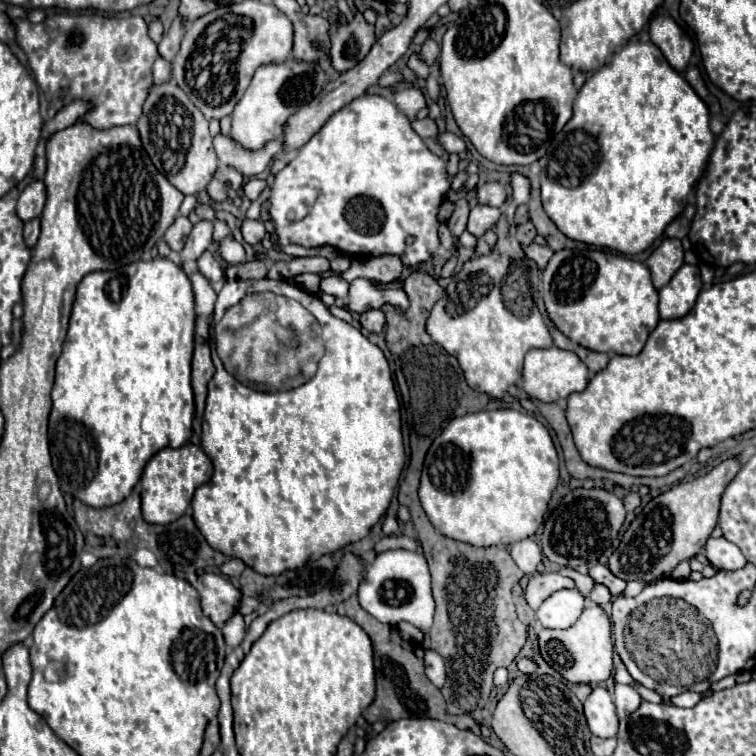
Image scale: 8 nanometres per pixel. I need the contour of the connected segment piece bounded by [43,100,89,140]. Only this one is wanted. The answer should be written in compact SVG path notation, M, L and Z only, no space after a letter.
M75 100L71 104L67 104L65 108L61 108L51 120L45 122L45 126L43 126L43 140L47 140L49 136L53 136L55 132L59 132L59 130L69 128L71 124L75 124L75 120L79 116L83 116L87 110L89 110L89 104L83 102L83 100Z

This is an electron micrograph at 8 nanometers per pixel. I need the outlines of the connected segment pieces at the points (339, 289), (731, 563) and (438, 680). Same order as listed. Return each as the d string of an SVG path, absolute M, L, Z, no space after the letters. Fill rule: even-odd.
M331 276L331 278L323 278L321 280L321 290L335 296L335 298L347 298L349 292L349 282L343 280L341 276Z
M709 538L705 556L717 570L739 570L747 564L743 552L725 538Z
M425 650L425 674L435 686L443 686L445 682L445 662L435 650Z

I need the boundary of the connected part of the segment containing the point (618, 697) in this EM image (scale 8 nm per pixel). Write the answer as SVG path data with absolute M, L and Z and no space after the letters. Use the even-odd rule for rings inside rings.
M615 684L613 700L615 700L619 716L627 716L627 714L635 712L641 704L641 696L635 692L633 686L627 686L627 684Z

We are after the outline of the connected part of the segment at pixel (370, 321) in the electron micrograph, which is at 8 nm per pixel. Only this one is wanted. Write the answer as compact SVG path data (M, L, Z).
M367 310L361 314L361 326L373 334L379 334L385 326L385 314L381 310Z

